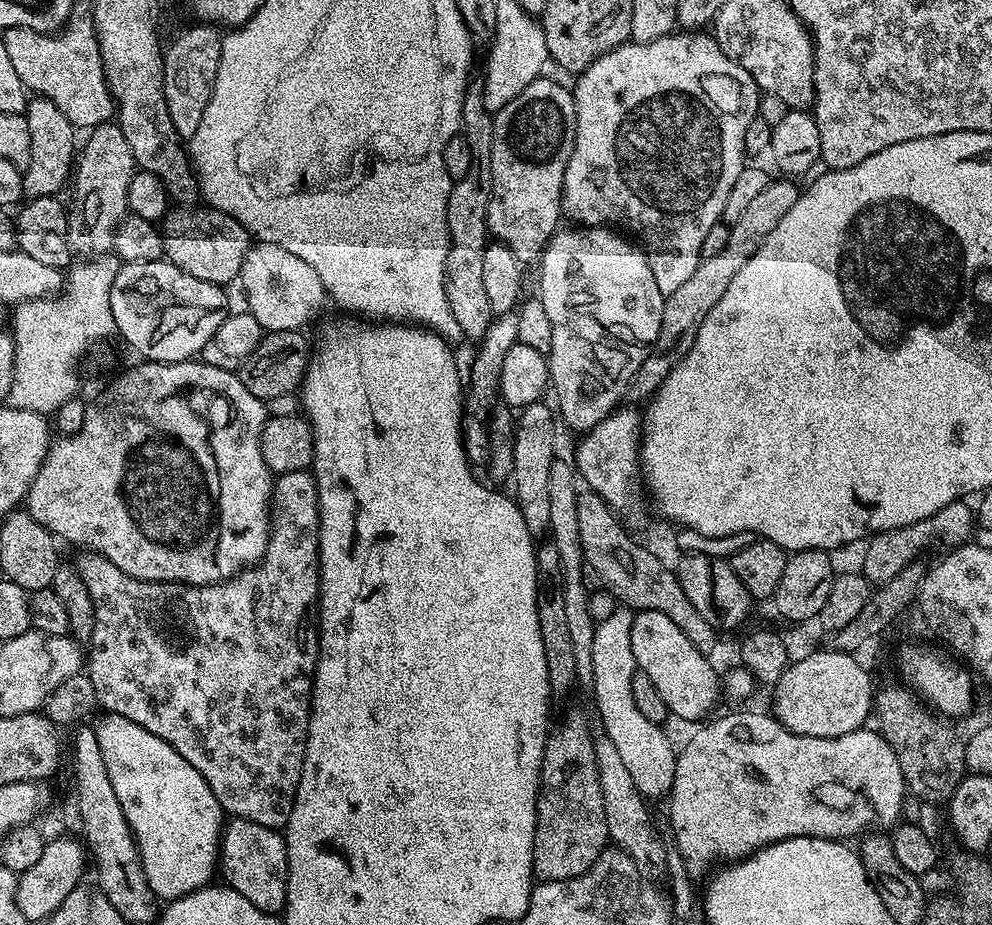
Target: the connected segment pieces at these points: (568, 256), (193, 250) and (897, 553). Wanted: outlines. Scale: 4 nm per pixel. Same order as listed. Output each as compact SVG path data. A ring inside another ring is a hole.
M608 226L568 227L572 228L557 231L549 240L538 261L538 299L546 306L550 318L550 350L546 359L550 388L556 391L560 403L559 419L564 419L577 434L585 434L615 412L624 400L628 383L652 351L660 333L665 296L658 290L658 282L654 282L648 257L631 239L623 240L619 231Z
M180 206L169 211L162 221L162 235L165 257L178 272L221 286L239 277L250 247L248 231L239 222L204 206Z
M963 499L955 500L948 504L938 514L926 518L922 522L914 522L910 526L898 526L894 530L878 532L863 545L864 548L864 568L862 575L873 585L883 586L894 578L894 574L902 574L906 566L910 566L915 560L921 559L931 544L945 544L945 549L951 550L960 547L962 544L969 543L974 528L974 512L971 507L967 508Z

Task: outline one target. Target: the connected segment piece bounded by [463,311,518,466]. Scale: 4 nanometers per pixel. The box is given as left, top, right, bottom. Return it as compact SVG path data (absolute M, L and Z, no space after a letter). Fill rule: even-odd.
M515 311L497 315L490 330L478 342L480 348L472 360L472 369L466 372L466 395L464 398L464 452L473 465L483 465L490 455L489 420L498 404L498 387L502 378L502 360L518 342L518 326Z

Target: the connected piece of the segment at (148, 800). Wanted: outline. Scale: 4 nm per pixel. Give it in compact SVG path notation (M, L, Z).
M111 714L101 715L100 724L95 725L98 734L98 746L102 746L102 759L106 762L106 774L110 774L110 786L114 786L114 794L118 794L118 802L122 806L122 814L126 814L126 822L136 838L136 848L140 851L140 861L146 874L146 882L150 890L161 901L171 902L190 894L199 888L209 887L213 883L220 862L220 838L226 823L226 813L218 798L214 798L214 790L162 738L150 734L150 730L142 730L130 718L122 718Z

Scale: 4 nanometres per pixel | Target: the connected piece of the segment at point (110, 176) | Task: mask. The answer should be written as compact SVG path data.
M102 123L87 136L72 180L74 204L68 212L68 241L77 257L91 260L107 255L112 249L116 228L128 214L130 182L137 167L119 123Z

